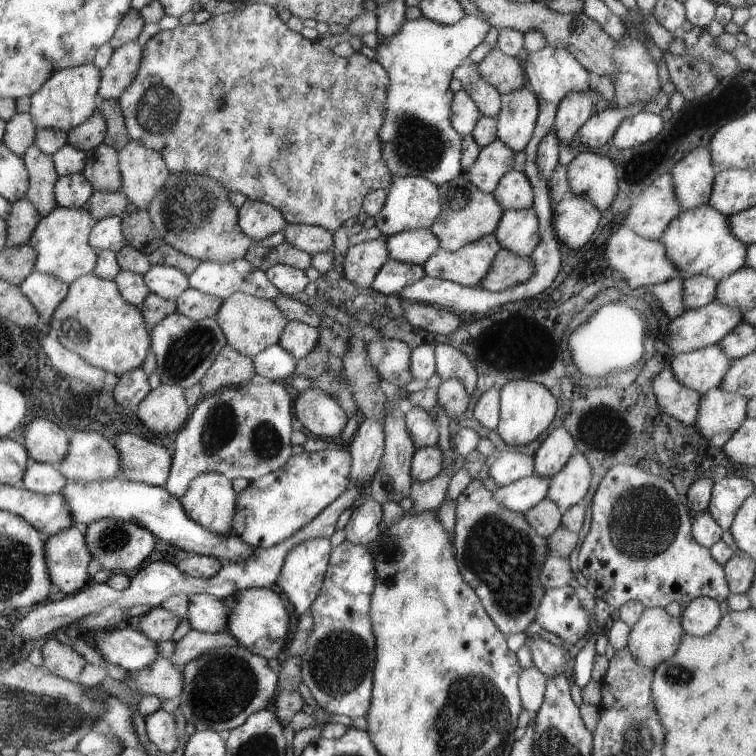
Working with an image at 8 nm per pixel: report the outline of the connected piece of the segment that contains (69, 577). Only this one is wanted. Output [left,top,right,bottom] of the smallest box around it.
[46,525,92,596]

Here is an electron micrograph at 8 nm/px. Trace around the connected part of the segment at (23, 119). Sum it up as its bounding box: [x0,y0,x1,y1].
[3,113,38,157]

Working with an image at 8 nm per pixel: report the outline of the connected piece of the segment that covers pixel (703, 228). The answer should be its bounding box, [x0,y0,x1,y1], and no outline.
[658,204,748,281]

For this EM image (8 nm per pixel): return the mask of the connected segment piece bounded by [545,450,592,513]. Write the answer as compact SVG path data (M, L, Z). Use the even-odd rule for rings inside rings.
M577 450L552 478L549 478L547 499L552 499L563 513L582 501L590 486L590 466L582 452Z

